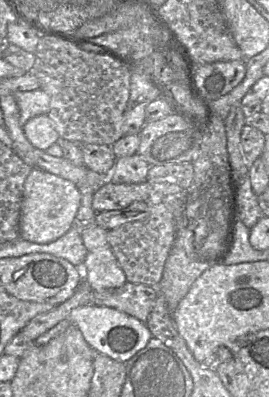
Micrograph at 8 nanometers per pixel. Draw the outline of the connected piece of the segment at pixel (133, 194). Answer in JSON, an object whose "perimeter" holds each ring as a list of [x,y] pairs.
{"perimeter":[[[108,181],[94,192],[92,208],[95,212],[120,210],[135,201],[152,200],[153,196],[153,188],[147,181],[136,184],[115,184]]]}

